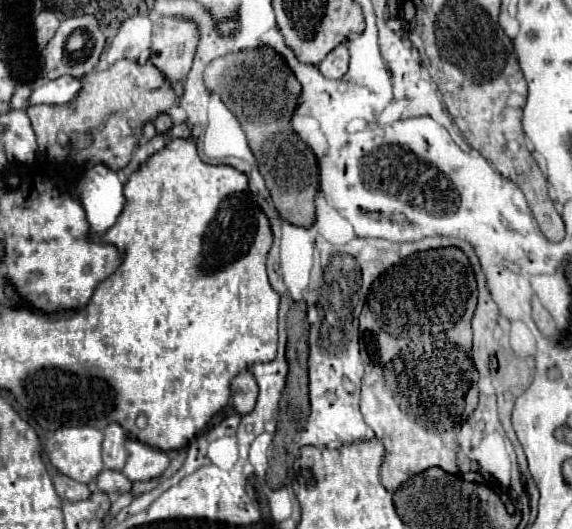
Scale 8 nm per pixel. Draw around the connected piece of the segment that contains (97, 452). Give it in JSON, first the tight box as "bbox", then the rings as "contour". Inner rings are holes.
{"bbox":[45,426,103,484],"contour":[[[93,426],[59,428],[45,444],[49,462],[65,476],[91,484],[103,470],[103,432]]]}

